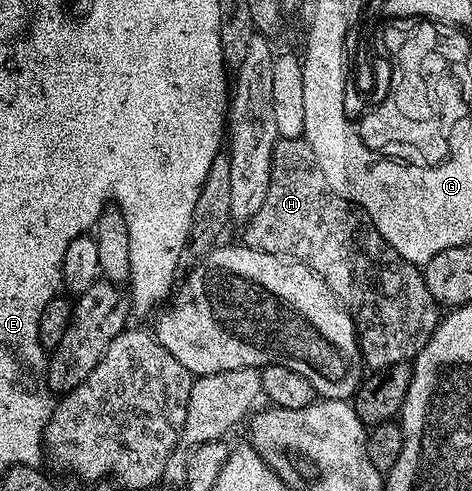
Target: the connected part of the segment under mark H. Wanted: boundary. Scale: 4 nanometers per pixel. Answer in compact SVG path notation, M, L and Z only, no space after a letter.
M301 137L277 139L270 166L270 190L258 214L243 225L245 245L266 254L282 256L304 264L317 272L326 286L336 295L345 310L352 316L356 327L356 341L360 343L360 358L372 370L383 370L411 361L426 346L442 319L441 309L430 294L424 273L409 260L403 260L378 234L378 230L364 213L346 198L342 198L322 178L315 158L310 155Z

